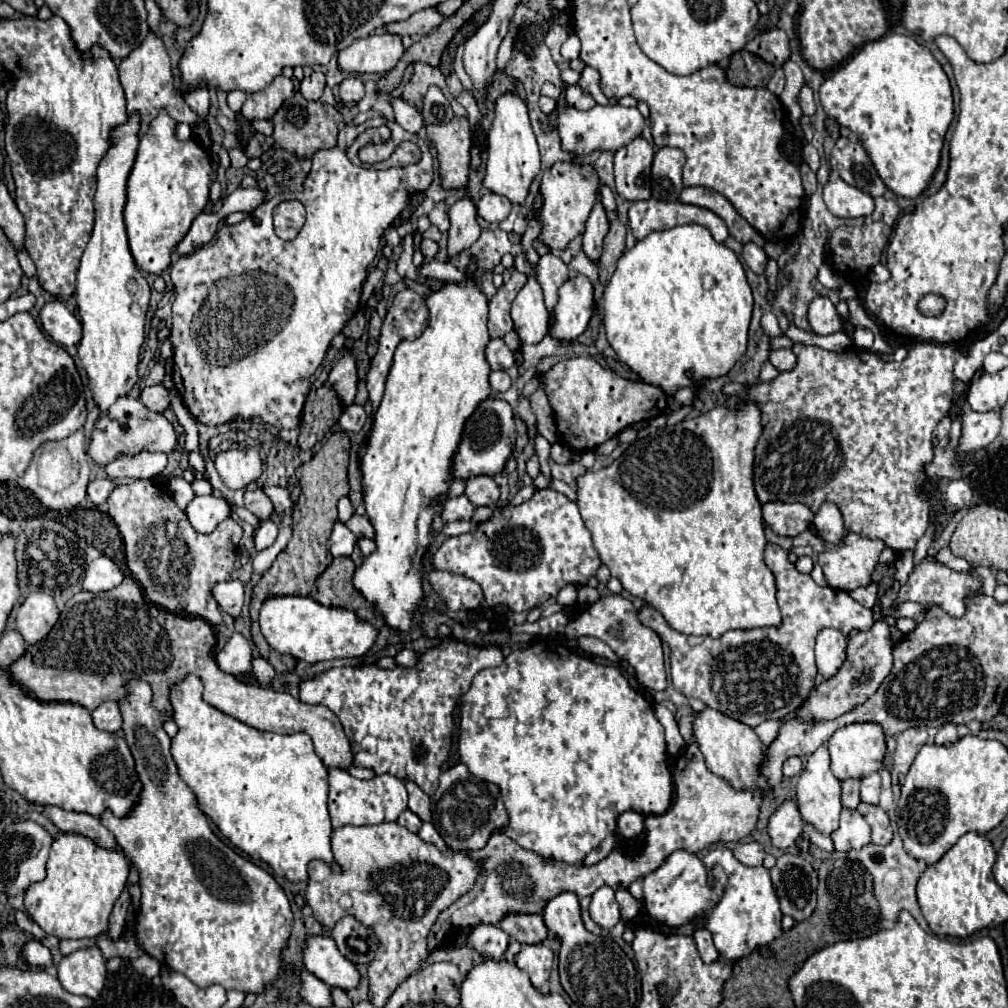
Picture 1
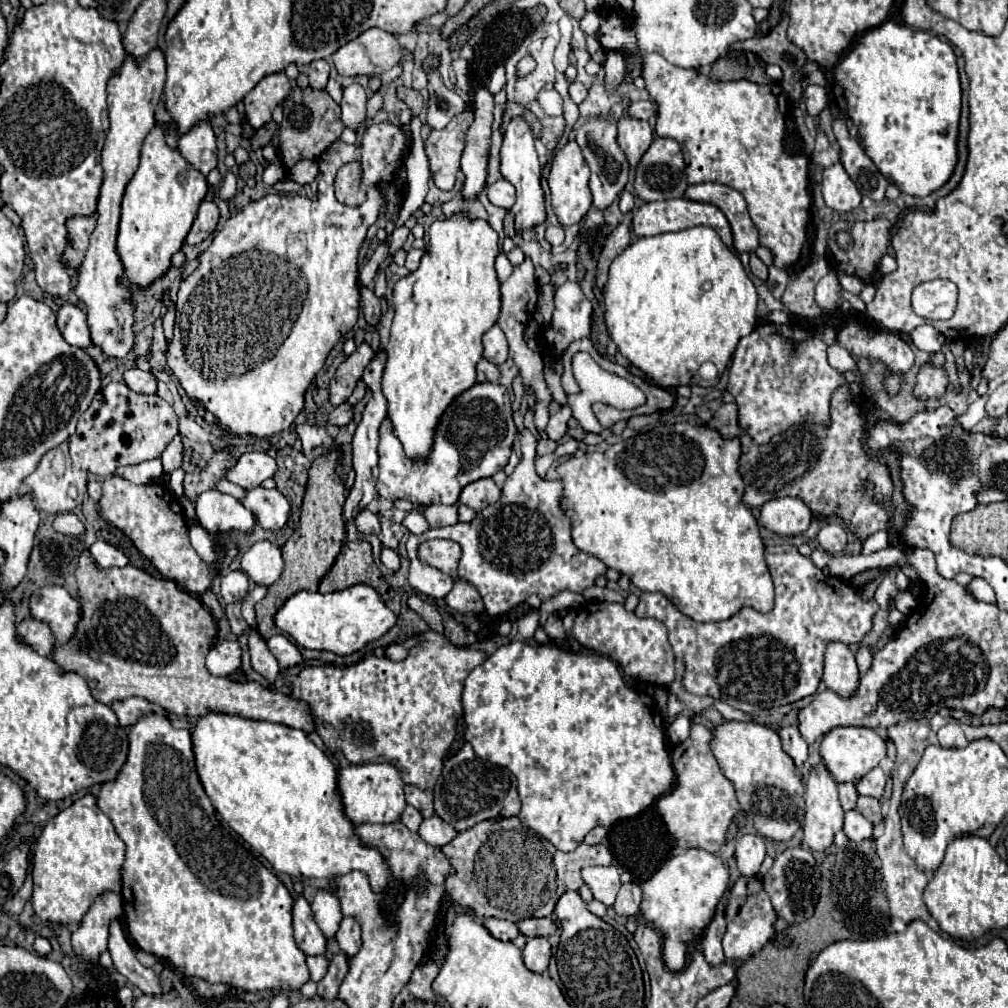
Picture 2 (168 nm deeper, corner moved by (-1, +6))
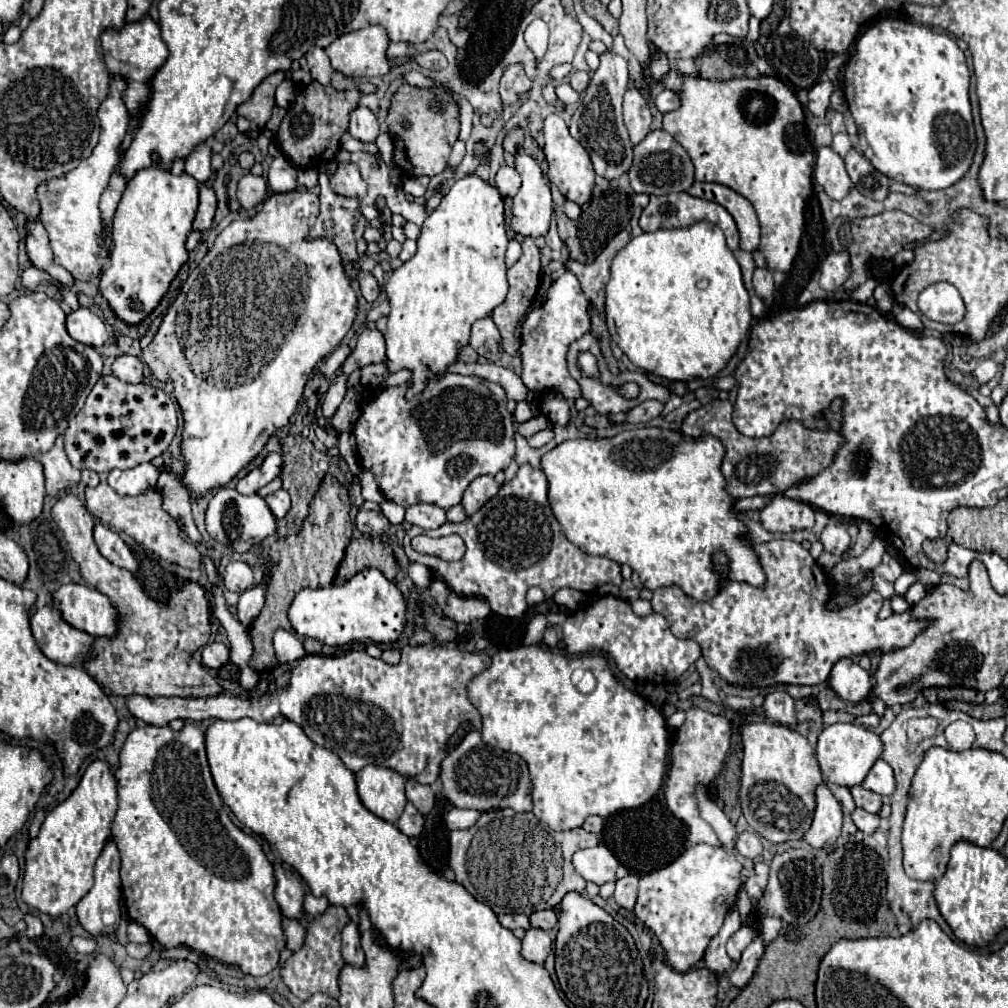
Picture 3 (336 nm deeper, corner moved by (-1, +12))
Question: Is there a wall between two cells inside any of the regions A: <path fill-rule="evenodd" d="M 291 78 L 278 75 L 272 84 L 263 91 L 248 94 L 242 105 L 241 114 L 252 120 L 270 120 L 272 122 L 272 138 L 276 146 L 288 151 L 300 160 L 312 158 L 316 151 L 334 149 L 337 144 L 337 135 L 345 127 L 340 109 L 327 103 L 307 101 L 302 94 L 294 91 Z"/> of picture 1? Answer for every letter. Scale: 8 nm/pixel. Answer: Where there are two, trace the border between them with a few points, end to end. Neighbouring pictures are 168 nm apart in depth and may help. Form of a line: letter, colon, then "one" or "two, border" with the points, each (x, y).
A: two, border (294, 91), (281, 105), (268, 119)

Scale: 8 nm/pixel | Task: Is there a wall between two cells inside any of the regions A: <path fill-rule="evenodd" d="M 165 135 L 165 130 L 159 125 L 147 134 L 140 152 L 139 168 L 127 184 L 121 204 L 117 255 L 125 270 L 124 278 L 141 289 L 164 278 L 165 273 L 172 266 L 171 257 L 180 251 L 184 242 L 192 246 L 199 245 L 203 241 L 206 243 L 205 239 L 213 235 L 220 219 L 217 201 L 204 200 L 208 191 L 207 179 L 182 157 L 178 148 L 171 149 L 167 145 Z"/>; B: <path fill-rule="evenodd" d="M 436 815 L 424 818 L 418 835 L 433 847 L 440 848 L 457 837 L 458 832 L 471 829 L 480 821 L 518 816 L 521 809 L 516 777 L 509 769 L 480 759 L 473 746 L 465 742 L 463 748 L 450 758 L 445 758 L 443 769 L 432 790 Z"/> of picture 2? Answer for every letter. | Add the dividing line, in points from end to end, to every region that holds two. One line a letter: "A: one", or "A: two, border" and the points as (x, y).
A: two, border (204, 200), (198, 205), (194, 221), (186, 234), (186, 241)
B: two, border (436, 813), (447, 823), (457, 832)

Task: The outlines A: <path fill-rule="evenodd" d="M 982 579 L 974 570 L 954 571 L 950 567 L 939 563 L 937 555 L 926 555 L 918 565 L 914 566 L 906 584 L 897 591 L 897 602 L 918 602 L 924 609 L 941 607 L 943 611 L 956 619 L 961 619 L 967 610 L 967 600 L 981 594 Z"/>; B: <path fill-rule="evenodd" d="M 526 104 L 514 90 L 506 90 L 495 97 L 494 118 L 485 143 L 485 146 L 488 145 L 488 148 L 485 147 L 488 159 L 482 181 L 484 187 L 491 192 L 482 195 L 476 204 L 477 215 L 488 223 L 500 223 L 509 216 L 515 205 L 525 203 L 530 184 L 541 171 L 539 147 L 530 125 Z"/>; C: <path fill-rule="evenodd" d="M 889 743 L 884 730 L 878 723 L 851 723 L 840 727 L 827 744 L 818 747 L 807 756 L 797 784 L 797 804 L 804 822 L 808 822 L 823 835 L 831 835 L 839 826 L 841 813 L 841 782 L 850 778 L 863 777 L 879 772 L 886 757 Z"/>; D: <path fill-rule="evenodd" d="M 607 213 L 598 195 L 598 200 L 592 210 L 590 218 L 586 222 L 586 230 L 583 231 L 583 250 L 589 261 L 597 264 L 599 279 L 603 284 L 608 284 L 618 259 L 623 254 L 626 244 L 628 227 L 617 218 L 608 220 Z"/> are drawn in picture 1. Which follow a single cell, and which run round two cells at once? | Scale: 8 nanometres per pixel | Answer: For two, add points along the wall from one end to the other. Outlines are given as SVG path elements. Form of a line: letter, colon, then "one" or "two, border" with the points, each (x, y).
A: one
B: two, border (491, 192), (502, 194), (514, 205)
C: two, border (827, 744), (830, 759), (829, 769), (840, 782)
D: two, border (609, 221), (602, 243), (597, 264)

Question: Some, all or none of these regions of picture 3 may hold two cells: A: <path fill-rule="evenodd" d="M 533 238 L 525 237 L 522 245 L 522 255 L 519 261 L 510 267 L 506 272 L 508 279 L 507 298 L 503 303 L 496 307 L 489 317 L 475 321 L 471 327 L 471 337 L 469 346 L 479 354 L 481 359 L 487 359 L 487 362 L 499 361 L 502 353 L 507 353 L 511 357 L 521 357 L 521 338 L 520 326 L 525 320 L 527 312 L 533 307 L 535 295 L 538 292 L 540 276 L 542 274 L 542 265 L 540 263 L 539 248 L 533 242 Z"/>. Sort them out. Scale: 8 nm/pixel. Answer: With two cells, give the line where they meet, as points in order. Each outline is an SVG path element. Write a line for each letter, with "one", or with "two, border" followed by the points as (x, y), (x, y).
A: two, border (490, 315), (500, 333), (501, 347), (504, 351)

